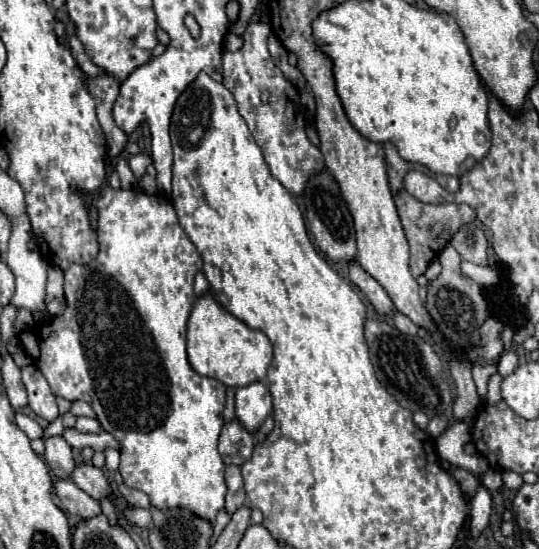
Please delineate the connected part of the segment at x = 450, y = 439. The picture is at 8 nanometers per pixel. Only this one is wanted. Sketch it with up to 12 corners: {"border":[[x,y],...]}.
{"border":[[452,423],[438,439],[438,453],[450,465],[476,477],[490,467],[480,455],[466,455],[470,427]]}

